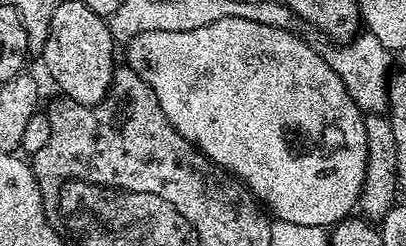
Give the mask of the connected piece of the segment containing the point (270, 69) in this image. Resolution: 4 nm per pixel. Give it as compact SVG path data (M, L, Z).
M219 18L219 22L211 22L211 26L199 26L199 30L183 30L168 32L167 30L151 30L138 36L132 36L124 45L124 63L143 82L155 90L155 98L159 98L159 106L163 106L163 114L183 134L183 138L191 141L208 160L218 164L220 168L237 177L258 201L276 219L283 222L295 222L295 226L319 226L328 229L329 224L337 224L349 211L358 207L361 198L361 187L367 166L367 134L365 133L365 116L355 102L345 92L343 82L331 66L327 66L320 51L312 48L305 40L300 40L289 28L267 26L258 20L247 18Z

